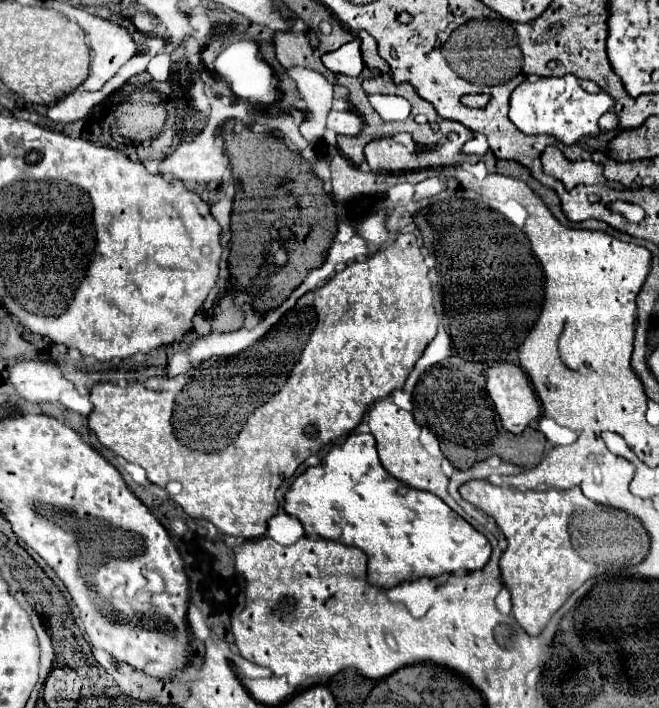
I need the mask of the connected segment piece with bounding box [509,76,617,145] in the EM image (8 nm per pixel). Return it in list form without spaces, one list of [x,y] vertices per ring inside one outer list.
[[[565,76],[523,81],[511,95],[509,119],[527,135],[549,133],[561,139],[565,145],[577,143],[583,135],[599,135],[599,125],[601,131],[617,127],[617,117],[613,113],[605,113],[595,121],[595,113],[587,113],[587,105],[579,105],[579,95],[565,95]]]

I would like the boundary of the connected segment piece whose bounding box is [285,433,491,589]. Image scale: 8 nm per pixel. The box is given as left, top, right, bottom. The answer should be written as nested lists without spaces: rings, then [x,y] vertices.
[[[371,433],[349,435],[343,443],[335,445],[325,455],[323,463],[309,467],[303,475],[299,475],[291,483],[291,491],[285,495],[285,511],[303,523],[305,535],[337,541],[365,551],[369,557],[369,583],[383,589],[393,589],[399,583],[421,577],[439,577],[443,573],[455,571],[477,571],[485,567],[491,555],[487,537],[473,529],[437,495],[407,487],[383,469],[375,449],[375,437]]]

